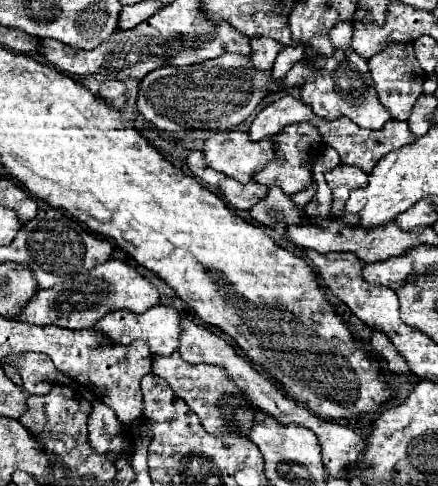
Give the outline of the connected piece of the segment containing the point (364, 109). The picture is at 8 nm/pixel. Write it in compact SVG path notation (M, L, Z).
M336 50L334 56L330 56L330 58L322 58L320 56L312 64L322 68L324 76L308 78L300 98L314 110L316 116L322 116L322 118L346 116L354 124L358 124L362 128L372 128L372 130L382 128L384 122L388 122L392 118L390 114L386 114L384 106L378 102L376 90L372 88L368 60L358 56L354 50L346 50L346 52Z

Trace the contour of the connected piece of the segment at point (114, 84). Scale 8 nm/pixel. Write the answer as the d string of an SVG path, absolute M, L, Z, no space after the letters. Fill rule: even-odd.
M106 80L106 82L100 86L100 96L102 96L104 100L114 100L114 98L122 96L124 90L126 90L124 82L120 82L120 80Z

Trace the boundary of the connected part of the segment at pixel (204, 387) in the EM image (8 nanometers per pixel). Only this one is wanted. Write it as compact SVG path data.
M174 352L174 354L168 356L168 358L164 358L164 356L154 356L154 360L152 360L152 374L164 378L164 380L170 384L170 388L176 392L176 396L182 398L182 400L198 414L198 418L200 418L200 422L202 422L202 426L204 426L206 432L210 432L210 434L216 434L216 432L236 432L236 434L244 434L246 428L250 428L252 414L246 412L244 408L238 410L238 414L236 414L240 430L230 430L230 428L224 424L224 420L220 418L220 414L218 414L218 408L216 408L216 406L218 406L218 398L222 398L222 394L242 396L242 398L248 402L248 398L246 398L246 396L234 386L234 382L226 376L226 370L224 370L222 366L210 366L210 364L198 364L198 366L196 366L196 364L188 364L188 362L184 362L184 360L180 358L178 352Z

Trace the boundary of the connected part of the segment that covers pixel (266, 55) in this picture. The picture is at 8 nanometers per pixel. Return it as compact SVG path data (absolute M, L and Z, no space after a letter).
M252 38L248 56L256 70L270 72L280 50L284 50L284 46L278 46L278 42L274 42L272 38Z

